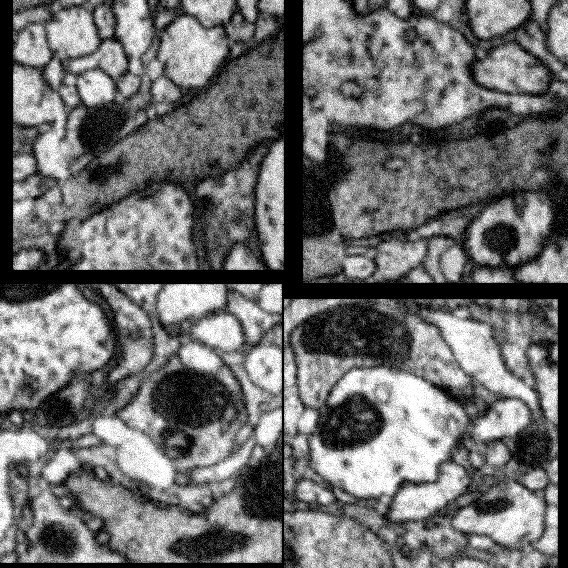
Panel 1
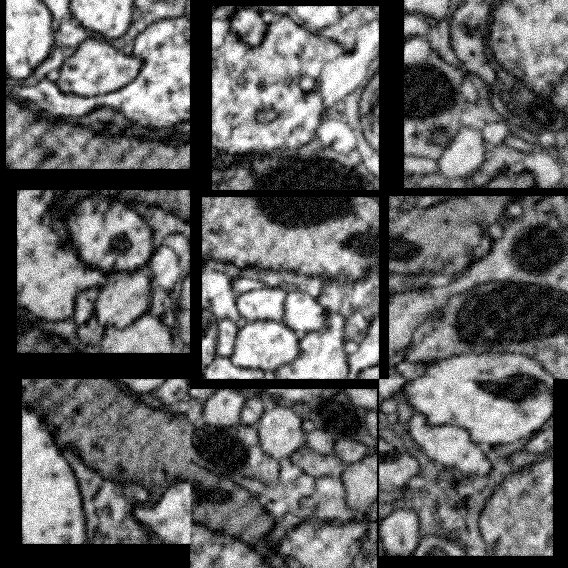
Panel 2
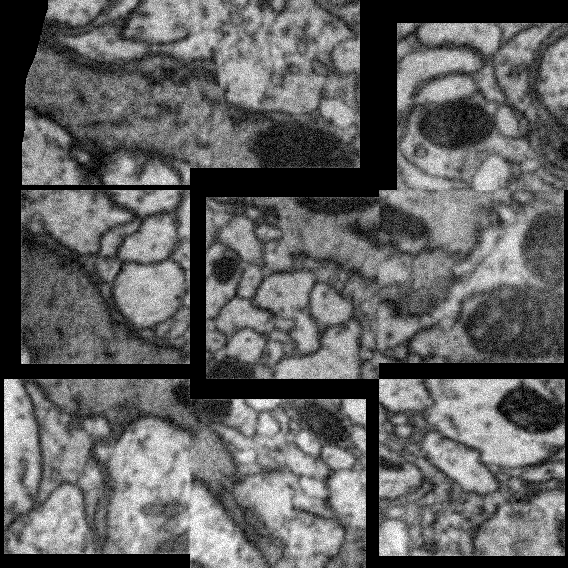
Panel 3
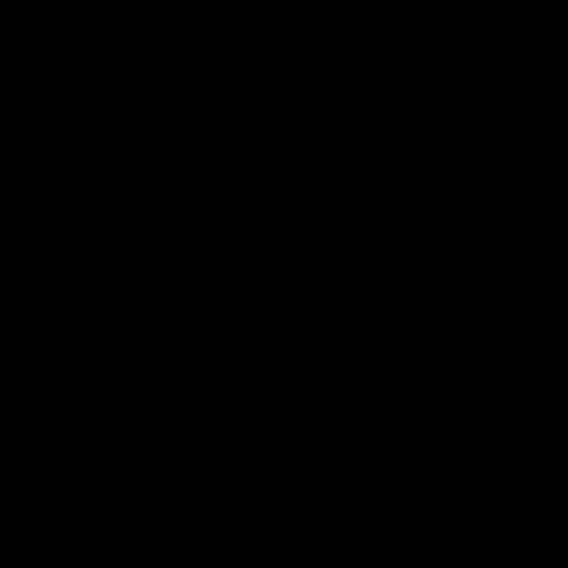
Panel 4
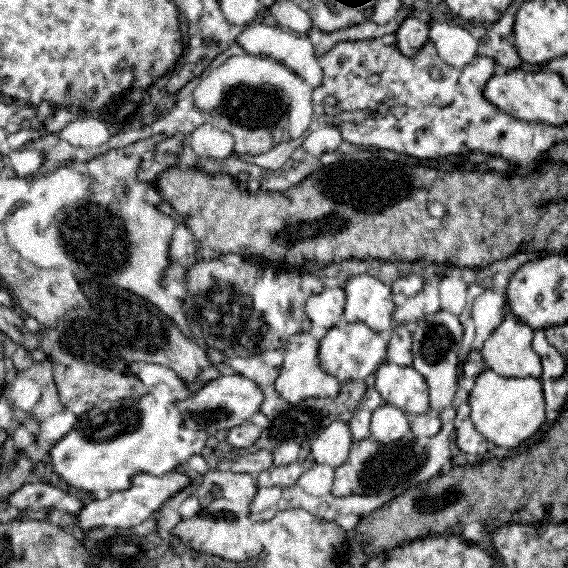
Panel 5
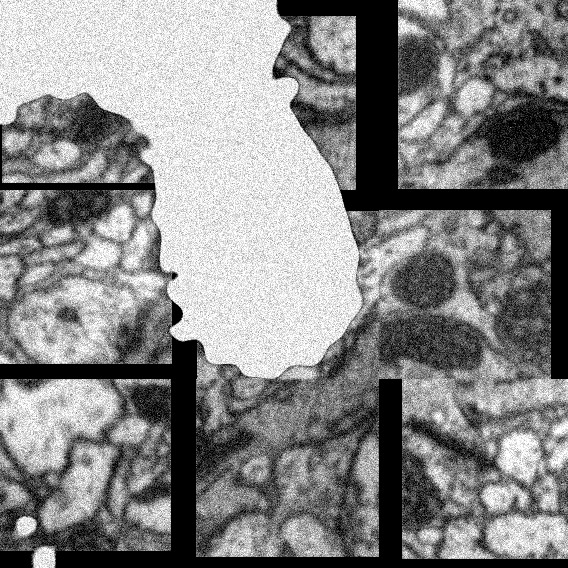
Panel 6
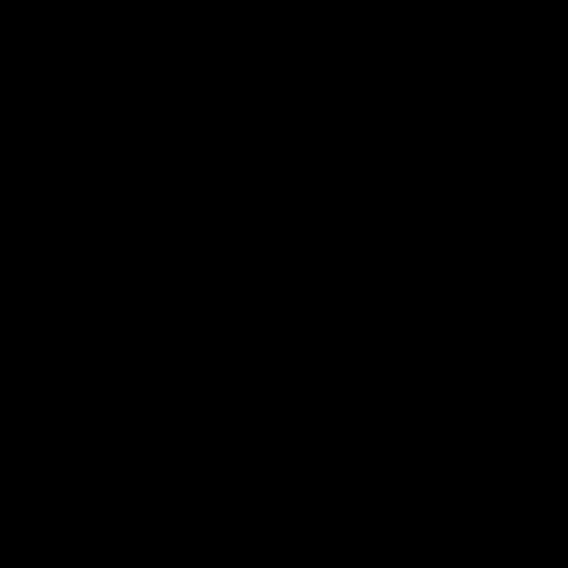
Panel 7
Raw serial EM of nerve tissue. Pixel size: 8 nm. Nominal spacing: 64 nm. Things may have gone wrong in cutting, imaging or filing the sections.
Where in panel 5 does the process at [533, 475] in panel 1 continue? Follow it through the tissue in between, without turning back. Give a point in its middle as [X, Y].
[261, 461]

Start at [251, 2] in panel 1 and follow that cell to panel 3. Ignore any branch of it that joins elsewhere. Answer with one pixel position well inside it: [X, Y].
[110, 242]

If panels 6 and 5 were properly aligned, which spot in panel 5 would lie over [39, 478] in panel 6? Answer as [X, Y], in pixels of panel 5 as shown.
[77, 491]

